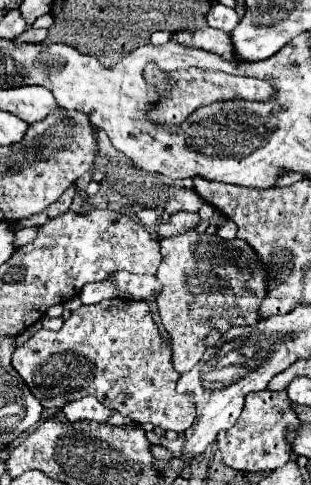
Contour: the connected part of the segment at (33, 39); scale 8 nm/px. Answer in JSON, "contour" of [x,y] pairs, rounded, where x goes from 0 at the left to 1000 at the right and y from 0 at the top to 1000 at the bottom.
{"contour":[[[96,56],[58,80],[84,85],[84,89],[135,89],[148,76],[154,76],[154,60],[109,60],[109,56]]]}

